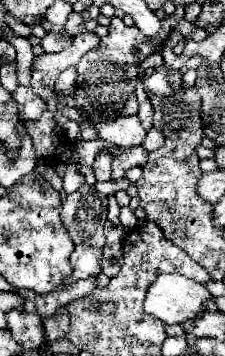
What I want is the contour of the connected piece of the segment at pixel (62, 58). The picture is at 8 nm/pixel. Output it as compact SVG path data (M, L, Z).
M86 32L86 34L76 36L76 40L72 40L70 48L56 52L56 54L42 54L42 56L34 58L32 68L30 68L30 72L32 72L30 88L46 102L50 112L56 112L56 108L58 108L58 98L56 98L56 92L54 92L56 78L68 66L76 66L78 60L88 50L96 48L96 42L100 42L100 38L92 32Z

